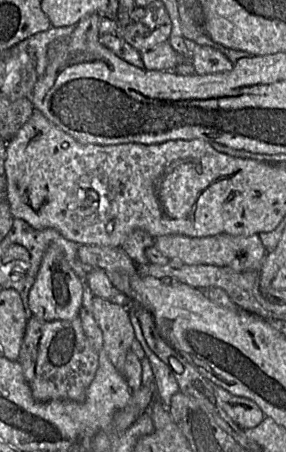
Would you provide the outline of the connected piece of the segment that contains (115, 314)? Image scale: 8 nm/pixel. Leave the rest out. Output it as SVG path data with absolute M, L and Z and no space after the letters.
M94 297L92 315L102 331L103 347L115 368L124 375L127 352L135 340L130 309L124 304Z

